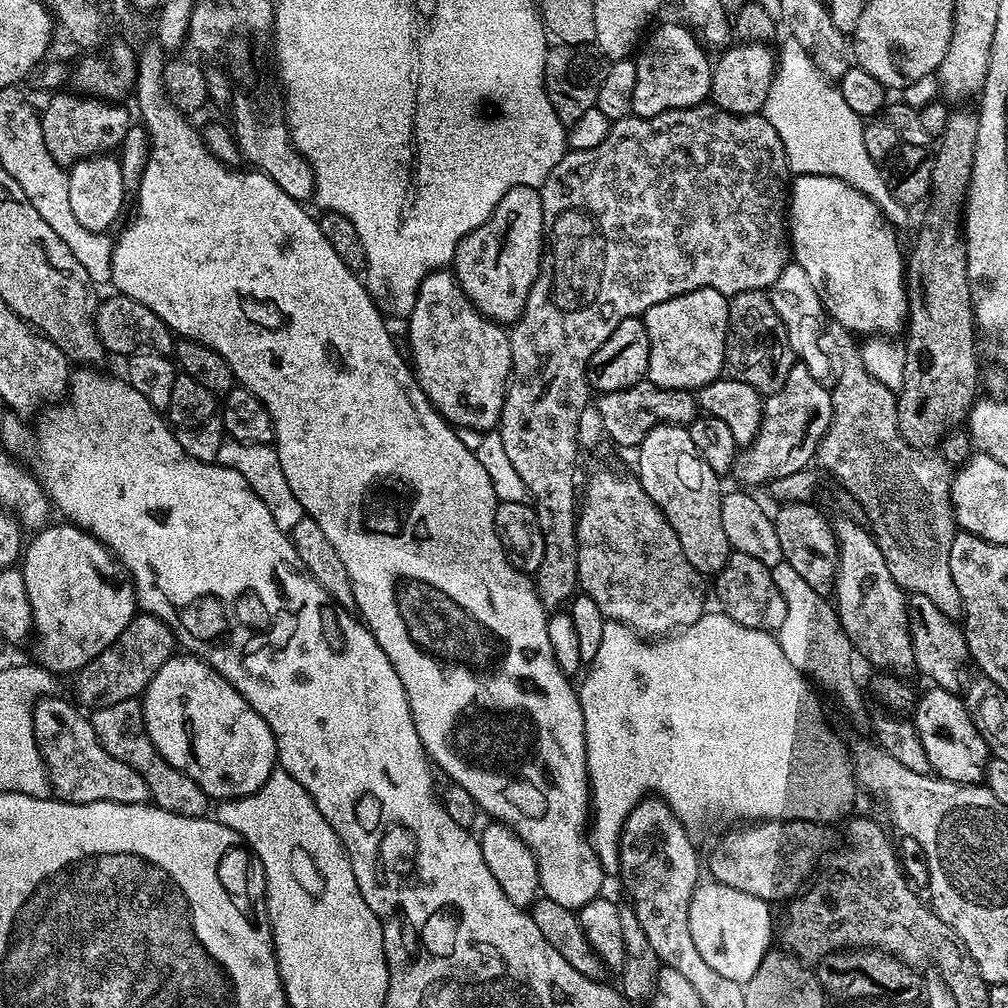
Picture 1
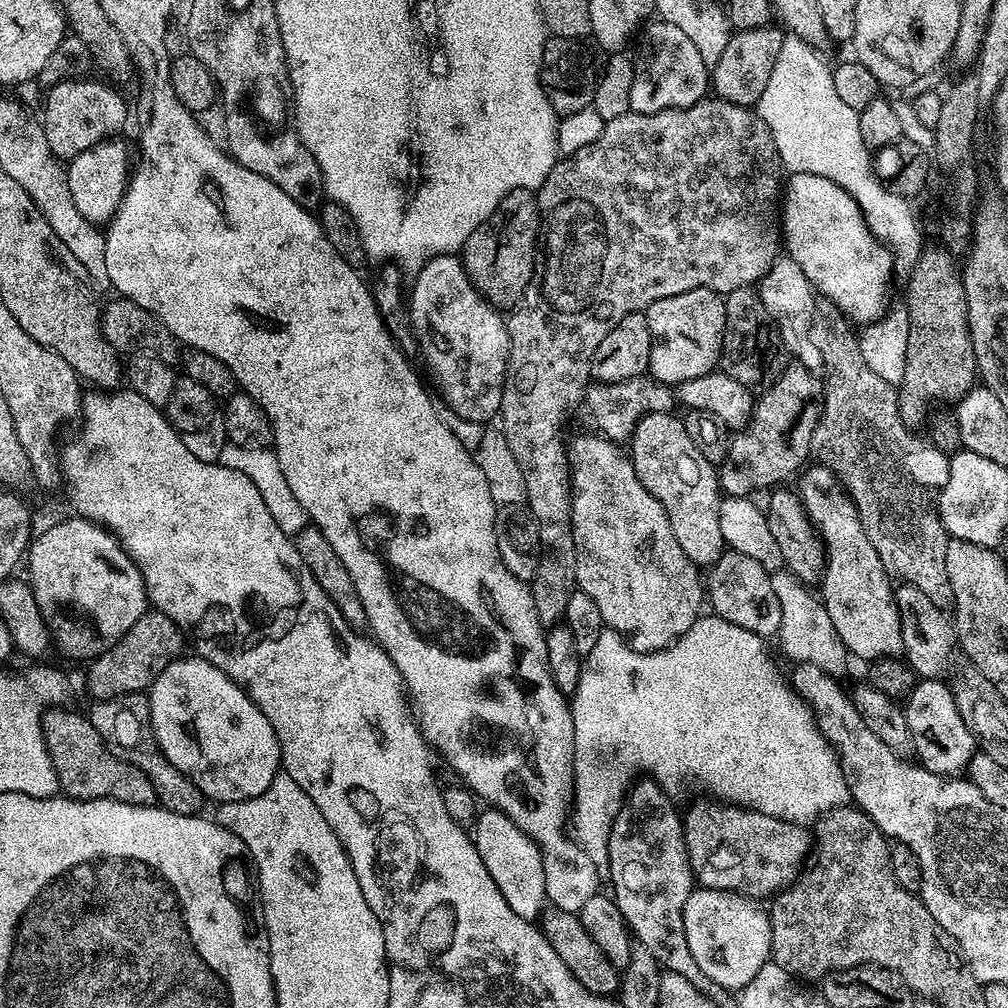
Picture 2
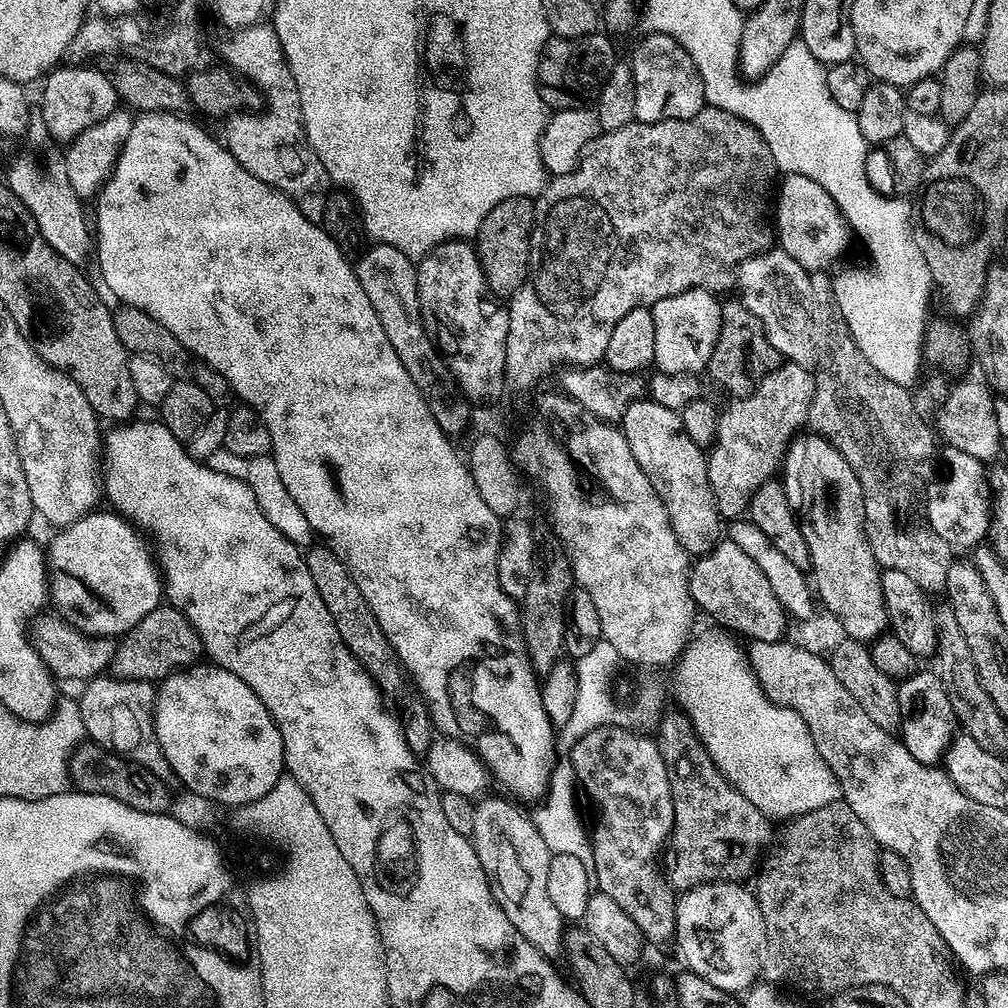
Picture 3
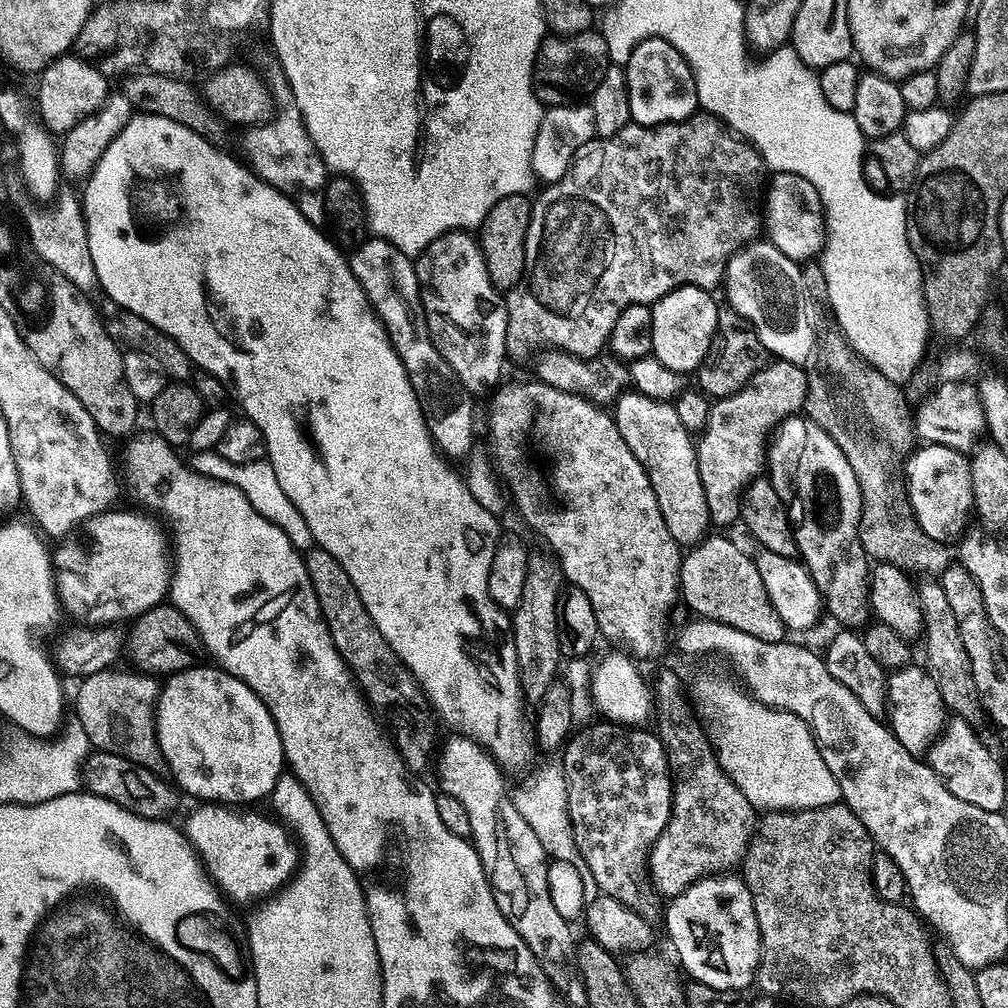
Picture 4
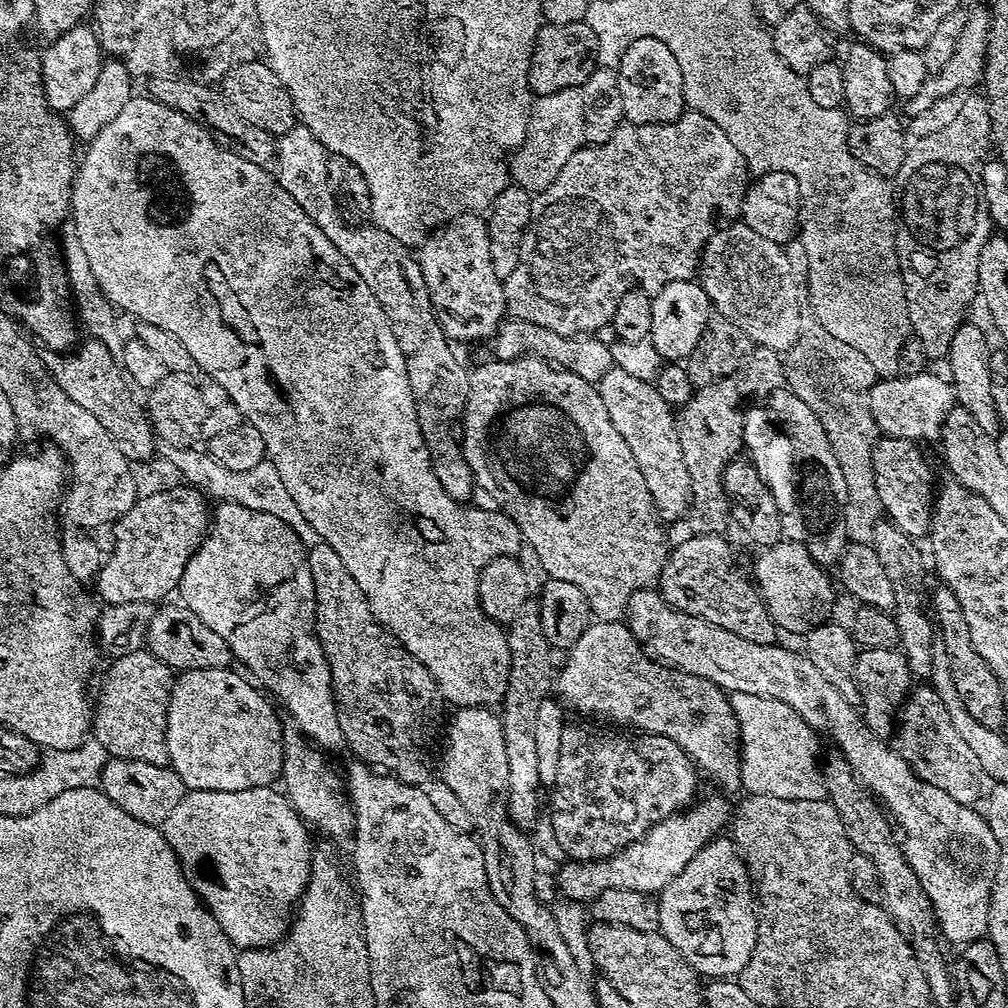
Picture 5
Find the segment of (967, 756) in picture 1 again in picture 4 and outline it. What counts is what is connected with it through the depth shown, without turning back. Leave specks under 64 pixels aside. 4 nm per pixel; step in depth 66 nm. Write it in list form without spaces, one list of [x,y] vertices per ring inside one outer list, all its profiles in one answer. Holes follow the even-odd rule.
[[[913,662],[889,671],[886,676],[886,704],[890,712],[892,708],[890,727],[898,742],[910,753],[927,753],[929,744],[940,735],[946,723],[944,699],[928,669]]]

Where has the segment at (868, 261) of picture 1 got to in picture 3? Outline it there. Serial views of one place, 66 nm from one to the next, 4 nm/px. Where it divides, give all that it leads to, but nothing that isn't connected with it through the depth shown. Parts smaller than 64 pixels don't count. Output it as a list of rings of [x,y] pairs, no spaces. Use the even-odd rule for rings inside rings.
[[[795,174],[785,175],[783,179],[774,196],[774,232],[779,247],[804,268],[831,269],[831,264],[843,254],[850,239],[850,229],[840,208],[818,182]]]

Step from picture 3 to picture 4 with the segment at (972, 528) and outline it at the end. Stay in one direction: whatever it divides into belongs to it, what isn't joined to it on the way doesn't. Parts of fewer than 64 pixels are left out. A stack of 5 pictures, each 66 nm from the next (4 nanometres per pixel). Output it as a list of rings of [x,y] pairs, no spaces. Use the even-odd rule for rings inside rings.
[[[925,443],[920,447],[905,457],[902,466],[905,493],[923,533],[932,541],[946,544],[965,531],[968,524],[966,514],[970,514],[974,506],[969,459],[963,451],[944,445]]]

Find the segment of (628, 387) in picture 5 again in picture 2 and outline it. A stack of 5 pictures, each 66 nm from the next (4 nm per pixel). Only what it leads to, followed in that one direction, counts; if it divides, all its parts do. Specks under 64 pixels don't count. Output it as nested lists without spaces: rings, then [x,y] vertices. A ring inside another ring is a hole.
[[[672,412],[643,415],[631,432],[630,446],[630,459],[634,470],[642,486],[646,486],[646,490],[650,490],[650,494],[654,494],[658,502],[662,502],[666,518],[670,518],[670,530],[674,530],[674,538],[678,538],[678,546],[682,546],[686,558],[690,558],[690,562],[697,566],[711,566],[718,562],[718,558],[726,550],[722,526],[718,522],[722,499],[720,477],[717,469],[710,462],[706,462],[702,454],[698,454],[694,442],[690,442],[690,434],[686,434],[683,419]]]

